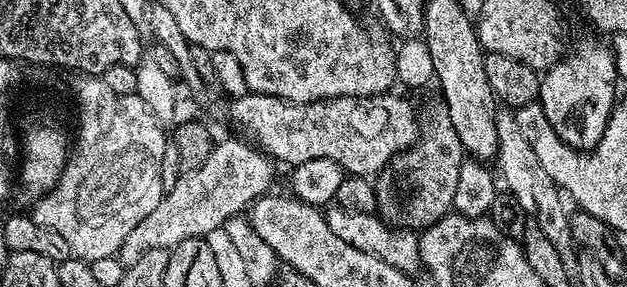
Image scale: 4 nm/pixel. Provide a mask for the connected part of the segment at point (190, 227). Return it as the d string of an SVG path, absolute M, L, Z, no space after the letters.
M240 140L217 141L202 166L183 171L172 190L163 193L156 209L124 238L118 255L123 267L135 265L148 250L172 250L188 238L205 238L212 230L223 227L228 217L239 215L271 189L273 161L257 147Z

